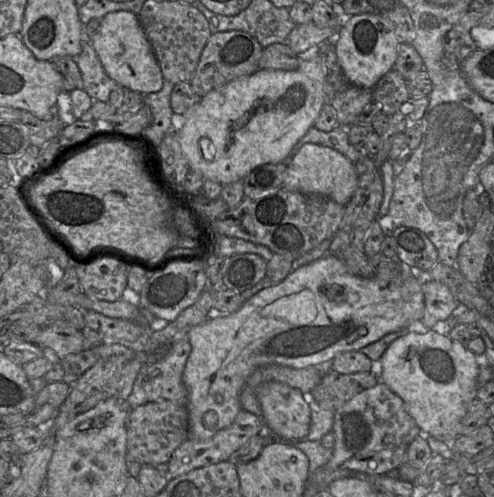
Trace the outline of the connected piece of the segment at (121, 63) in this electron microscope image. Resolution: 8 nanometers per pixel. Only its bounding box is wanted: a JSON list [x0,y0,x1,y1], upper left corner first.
[91,10,164,95]

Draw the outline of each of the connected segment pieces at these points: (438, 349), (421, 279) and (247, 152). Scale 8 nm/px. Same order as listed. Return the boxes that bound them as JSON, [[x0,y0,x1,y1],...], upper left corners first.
[[379,329,477,442],[182,254,433,439],[172,47,326,185]]

